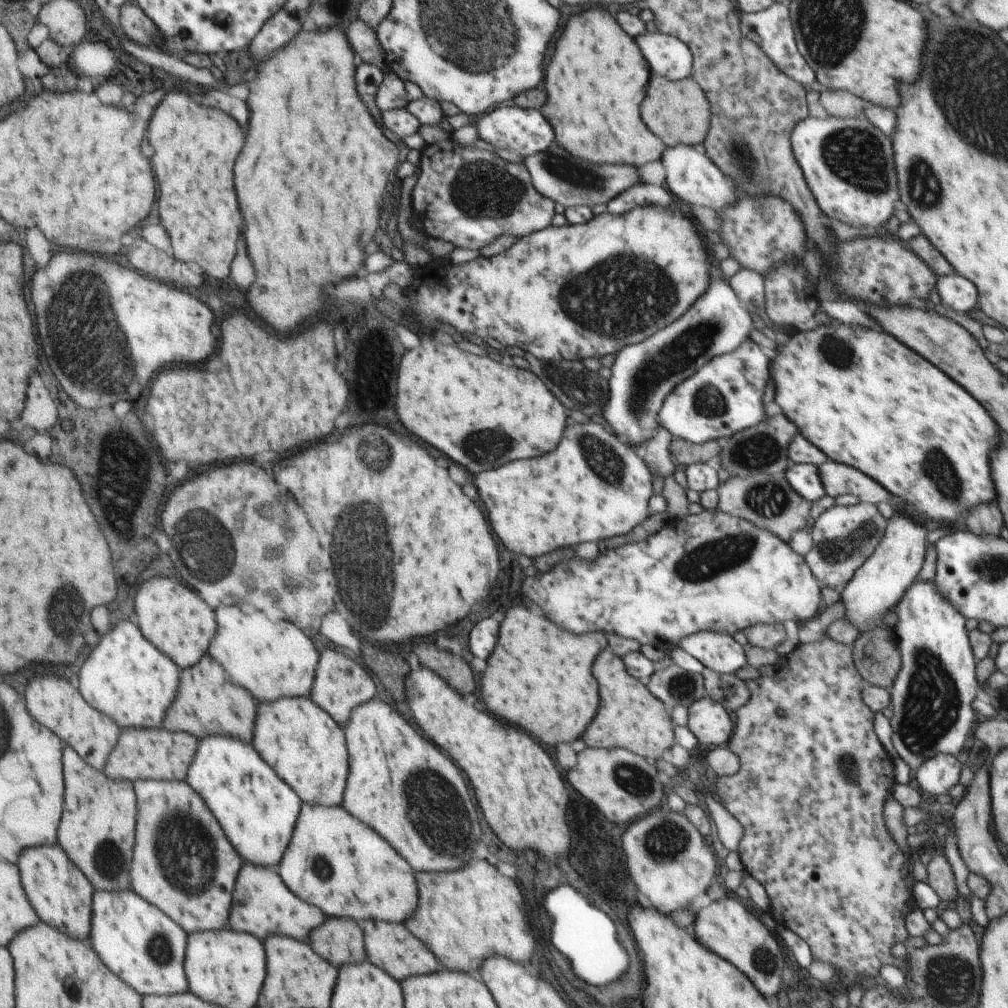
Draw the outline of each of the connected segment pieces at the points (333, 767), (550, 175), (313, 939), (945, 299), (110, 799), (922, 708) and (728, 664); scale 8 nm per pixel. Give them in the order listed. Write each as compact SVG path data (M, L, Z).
M278 698L276 702L259 702L252 744L260 754L264 754L264 758L268 758L268 764L302 800L314 804L342 802L349 758L345 732L311 698Z
M550 146L548 150L538 154L528 155L522 161L526 170L530 172L532 186L538 194L549 198L552 202L566 207L576 205L589 206L591 209L596 204L608 204L612 198L616 198L620 192L640 184L640 174L636 166L600 166L586 160L578 160L576 156L570 156L560 146Z
M352 918L325 919L320 928L312 930L308 941L312 945L312 950L316 950L316 954L334 968L367 961L363 929Z
M956 272L937 278L936 288L942 304L948 304L955 312L968 315L978 305L979 294L976 286Z
M72 746L64 748L64 778L68 778L68 810L62 812L62 820L60 820L60 828L58 828L58 846L64 846L68 850L68 854L72 854L72 860L84 870L84 874L88 874L88 878L94 887L94 890L108 890L108 892L120 892L124 890L133 890L131 882L131 862L134 860L135 846L135 823L137 822L137 800L133 783L128 780L112 780L108 776L104 776L100 770L96 770L94 766L88 766L87 761Z
M914 580L904 592L898 604L892 608L897 614L897 624L891 631L896 637L900 650L901 668L889 693L892 704L891 741L898 756L910 766L914 773L928 758L937 754L958 755L974 726L976 713L972 702L980 695L979 682L976 679L977 660L974 656L966 618L948 602L932 581Z
M702 630L683 638L678 646L699 660L704 667L720 674L734 675L747 664L742 645L734 637L722 632Z

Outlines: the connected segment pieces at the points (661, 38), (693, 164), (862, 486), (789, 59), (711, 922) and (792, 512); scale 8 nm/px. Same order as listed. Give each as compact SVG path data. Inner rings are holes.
M656 31L638 36L636 42L654 75L663 76L671 81L690 77L692 51L683 40L676 38L675 35Z
M694 146L666 147L660 159L666 170L665 187L678 196L683 203L695 206L704 206L712 210L726 210L736 204L738 194L732 190L732 184L726 180L726 175L708 158L704 152L698 152Z
M828 459L818 465L818 474L826 495L831 497L852 495L856 496L860 503L876 505L880 502L889 502L896 505L895 497L882 488L876 480L870 480L866 474L848 465Z
M775 2L770 8L765 8L763 11L743 13L740 16L739 28L741 33L752 42L755 42L788 78L792 78L792 80L805 87L814 82L814 70L802 58L802 54L798 52L789 7Z
M726 897L712 901L709 906L697 912L694 936L702 946L742 970L765 998L777 995L785 987L782 969L786 962L778 941L737 898Z
M752 474L745 476L731 476L717 488L719 496L718 509L724 514L732 514L752 522L754 526L772 532L782 540L789 543L794 530L806 527L810 517L812 503L804 500L792 490L783 474L770 476L770 474Z

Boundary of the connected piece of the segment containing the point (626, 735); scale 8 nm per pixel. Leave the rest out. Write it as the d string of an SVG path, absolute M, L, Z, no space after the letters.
M604 649L596 658L594 676L600 686L600 706L594 720L582 734L584 744L592 748L620 746L653 763L667 757L676 740L671 715L664 703L650 694L646 685L628 674L623 659L612 653L611 649Z

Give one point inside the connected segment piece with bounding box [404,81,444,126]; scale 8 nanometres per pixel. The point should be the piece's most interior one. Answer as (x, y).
(428, 111)

